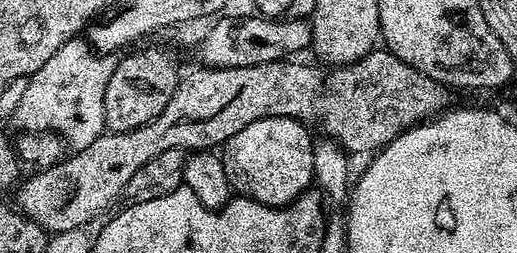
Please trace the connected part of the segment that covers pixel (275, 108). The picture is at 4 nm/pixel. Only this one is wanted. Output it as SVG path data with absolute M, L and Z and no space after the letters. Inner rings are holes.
M375 50L369 52L364 58L360 58L354 64L343 64L341 66L334 66L329 69L330 72L325 76L321 72L321 67L313 68L310 64L294 64L293 59L287 58L284 60L277 60L271 64L261 64L260 66L240 66L239 68L212 68L209 66L198 66L195 72L190 72L181 77L178 82L178 88L172 94L172 98L168 98L168 106L164 106L164 110L160 110L160 114L156 118L152 118L152 122L144 122L144 126L136 126L136 130L128 130L127 132L103 132L100 138L96 138L96 142L92 142L92 146L84 146L83 148L71 151L69 155L58 161L51 168L35 171L35 176L30 176L21 181L17 185L16 193L18 192L17 207L26 215L32 222L36 222L46 233L53 234L55 232L63 232L64 230L76 230L80 226L84 226L88 222L92 222L92 218L99 216L101 212L110 212L117 200L120 200L124 186L128 186L128 181L131 180L132 174L136 174L136 170L140 170L140 166L144 166L144 162L152 162L152 158L156 158L156 154L164 154L164 150L176 150L177 148L183 150L214 150L226 143L232 138L232 134L236 134L244 128L244 126L252 122L264 118L265 116L287 116L293 120L301 120L303 122L311 122L315 120L316 123L322 124L322 128L327 137L331 140L337 141L339 147L346 150L347 153L354 154L354 152L370 152L369 154L377 153L379 150L386 147L390 141L394 140L401 134L407 132L408 129L414 127L415 124L423 123L449 109L452 101L450 101L451 89L447 85L433 80L430 76L425 76L420 70L416 70L412 66L408 66L408 62L400 62L400 58L396 58L396 54L385 50Z

